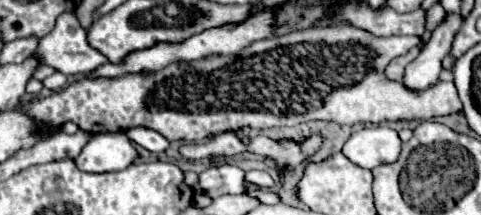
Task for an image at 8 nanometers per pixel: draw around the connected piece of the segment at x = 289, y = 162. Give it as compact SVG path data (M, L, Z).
M312 134L304 142L274 142L266 136L250 138L246 144L240 144L240 152L256 152L260 156L276 160L282 168L292 168L300 164L308 154L314 154L322 144L318 134Z

